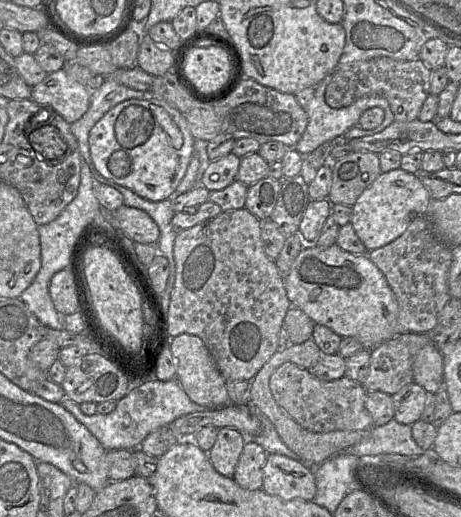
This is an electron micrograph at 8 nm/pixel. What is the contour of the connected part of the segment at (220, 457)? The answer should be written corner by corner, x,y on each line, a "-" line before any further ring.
222,427
208,452
213,467
223,476
233,477
247,438
237,429

